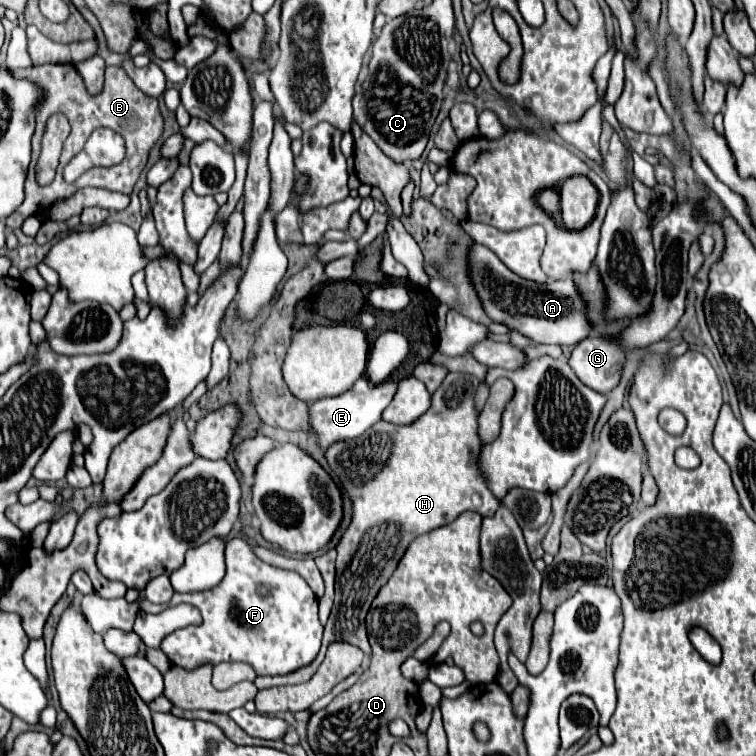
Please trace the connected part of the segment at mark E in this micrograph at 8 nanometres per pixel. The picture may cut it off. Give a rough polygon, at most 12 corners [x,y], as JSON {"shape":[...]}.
{"shape":[[361,377],[311,403],[321,447],[381,421],[399,381]]}

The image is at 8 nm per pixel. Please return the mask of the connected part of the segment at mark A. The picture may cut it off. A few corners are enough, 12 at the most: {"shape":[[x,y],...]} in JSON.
{"shape":[[491,249],[469,263],[493,321],[537,343],[593,331],[573,277],[527,281]]}

